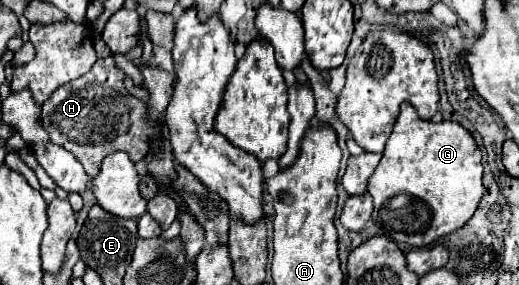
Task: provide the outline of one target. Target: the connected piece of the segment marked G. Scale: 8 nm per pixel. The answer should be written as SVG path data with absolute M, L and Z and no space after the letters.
M403 103L393 133L385 145L383 157L373 177L369 177L367 191L375 203L373 221L381 229L381 233L391 241L407 243L413 247L425 247L437 241L439 237L461 229L471 219L483 195L481 175L483 175L481 151L473 135L465 127L461 127L457 121L441 121L441 123L423 121L409 103Z

